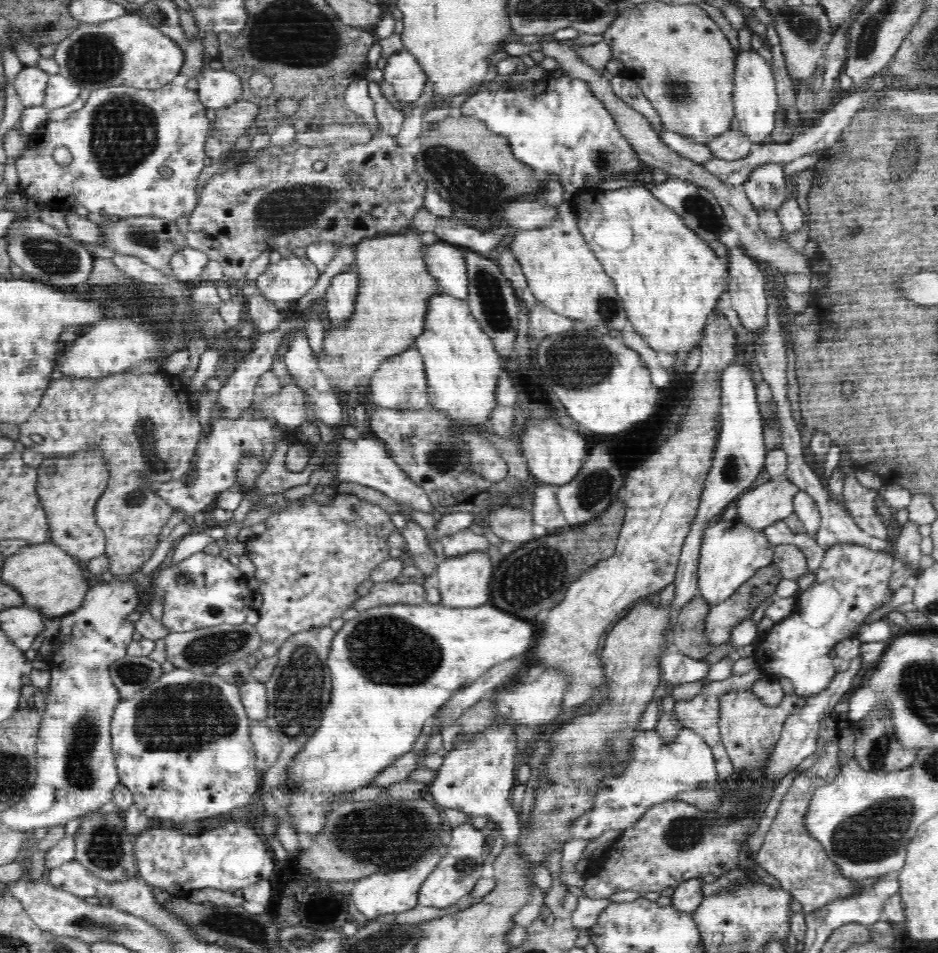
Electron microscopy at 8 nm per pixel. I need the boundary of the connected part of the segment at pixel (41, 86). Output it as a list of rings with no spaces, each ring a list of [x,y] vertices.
[[[25,66],[14,78],[14,88],[25,107],[42,104],[49,74],[39,67]]]

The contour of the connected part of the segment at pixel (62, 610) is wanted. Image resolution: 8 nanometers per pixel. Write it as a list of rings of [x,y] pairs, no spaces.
[[[50,542],[24,546],[16,554],[6,557],[1,576],[6,583],[18,588],[25,605],[37,608],[45,618],[62,618],[81,608],[89,583],[93,581],[84,563]]]

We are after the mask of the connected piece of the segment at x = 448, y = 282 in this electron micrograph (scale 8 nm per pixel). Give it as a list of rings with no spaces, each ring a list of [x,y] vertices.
[[[441,242],[426,248],[426,268],[436,277],[438,287],[446,294],[466,300],[468,298],[468,273],[464,248]]]

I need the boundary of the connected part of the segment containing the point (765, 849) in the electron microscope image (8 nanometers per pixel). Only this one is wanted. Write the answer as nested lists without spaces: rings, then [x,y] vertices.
[[[826,716],[825,720],[821,722],[816,742],[817,762],[793,780],[793,784],[781,800],[780,809],[770,830],[766,832],[762,848],[754,857],[757,866],[778,879],[782,890],[790,893],[792,898],[802,904],[805,914],[816,912],[834,900],[850,899],[866,892],[860,886],[859,880],[850,880],[838,871],[838,864],[830,859],[821,842],[811,836],[806,828],[809,802],[812,800],[814,792],[817,788],[834,780],[836,774],[839,773],[838,750],[840,750],[840,746],[838,746],[838,742],[840,742],[840,730],[836,728],[834,718]]]

